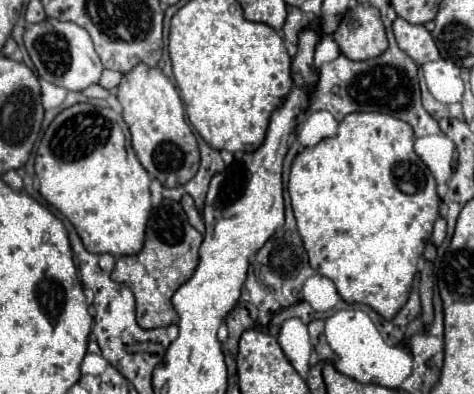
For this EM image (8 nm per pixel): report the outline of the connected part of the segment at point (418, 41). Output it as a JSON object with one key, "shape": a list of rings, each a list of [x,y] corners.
{"shape":[[[404,18],[394,20],[394,36],[402,52],[406,52],[416,64],[428,60],[440,60],[440,52],[424,26],[412,26]]]}

